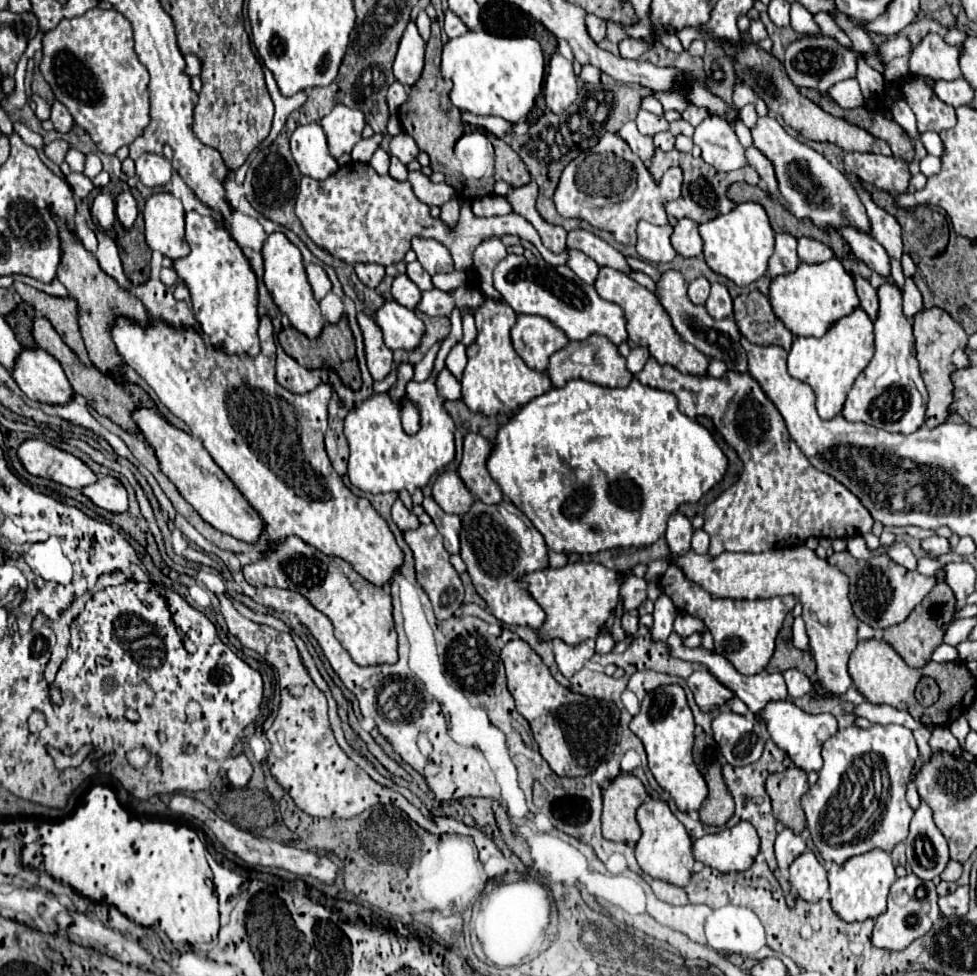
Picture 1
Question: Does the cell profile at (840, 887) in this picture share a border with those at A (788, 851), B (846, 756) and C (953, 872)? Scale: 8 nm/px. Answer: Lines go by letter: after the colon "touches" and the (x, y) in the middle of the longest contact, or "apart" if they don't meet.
A: apart
B: touches (860, 854)
C: apart

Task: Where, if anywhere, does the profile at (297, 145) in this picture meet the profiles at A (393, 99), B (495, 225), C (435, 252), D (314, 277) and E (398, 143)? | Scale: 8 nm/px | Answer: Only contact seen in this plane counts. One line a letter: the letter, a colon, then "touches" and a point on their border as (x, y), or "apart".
A: apart
B: touches (322, 179)
C: apart
D: apart
E: apart

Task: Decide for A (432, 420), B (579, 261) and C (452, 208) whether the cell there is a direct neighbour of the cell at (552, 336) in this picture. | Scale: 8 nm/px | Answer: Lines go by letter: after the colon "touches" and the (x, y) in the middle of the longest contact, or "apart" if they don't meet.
A: apart
B: apart
C: apart

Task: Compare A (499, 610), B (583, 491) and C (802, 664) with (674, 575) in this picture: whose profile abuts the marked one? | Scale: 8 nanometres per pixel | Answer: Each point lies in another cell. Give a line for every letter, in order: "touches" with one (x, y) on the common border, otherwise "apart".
A: apart
B: apart
C: touches (776, 639)

